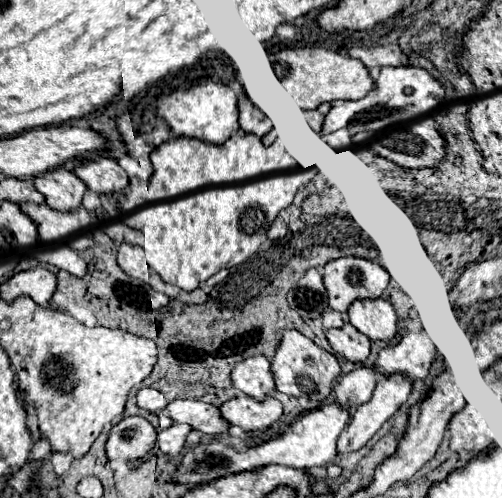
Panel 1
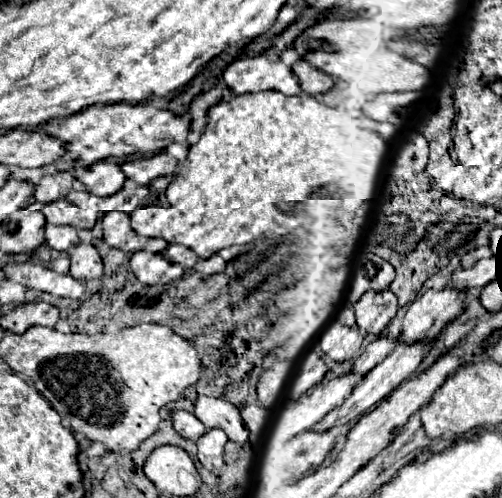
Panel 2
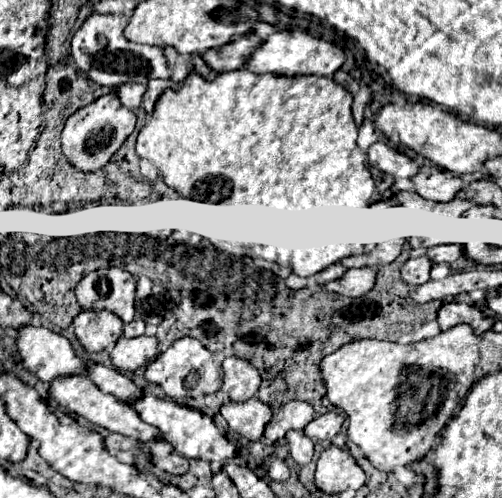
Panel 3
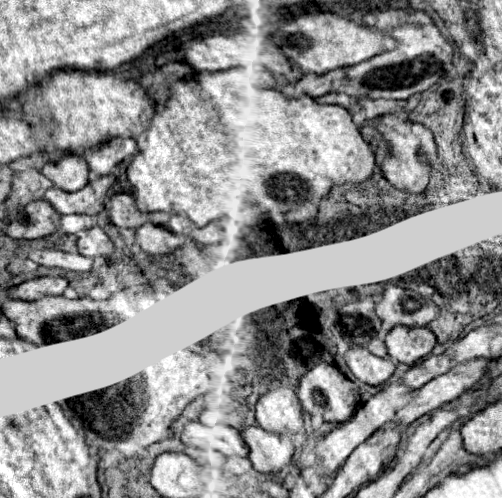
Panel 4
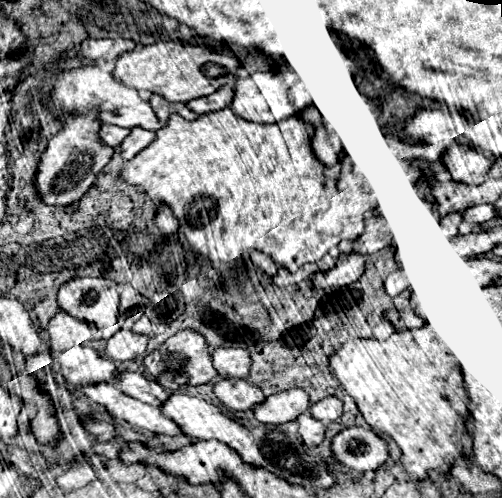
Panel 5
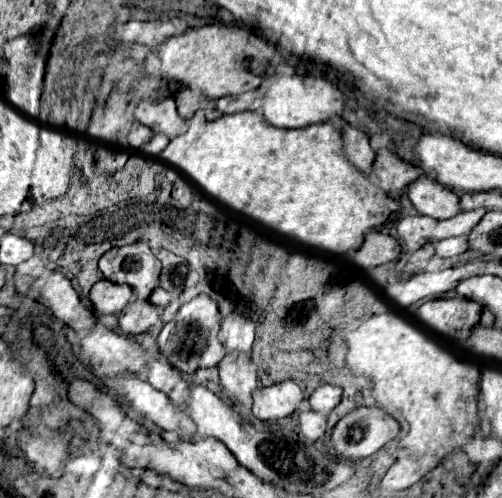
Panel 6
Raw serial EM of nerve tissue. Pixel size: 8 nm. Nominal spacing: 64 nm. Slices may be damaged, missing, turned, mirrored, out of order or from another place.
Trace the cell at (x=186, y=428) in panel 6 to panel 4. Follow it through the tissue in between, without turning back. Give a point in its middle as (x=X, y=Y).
(x=444, y=388)

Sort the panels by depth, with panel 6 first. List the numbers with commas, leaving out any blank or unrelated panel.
6, 5, 1, 3, 2, 4

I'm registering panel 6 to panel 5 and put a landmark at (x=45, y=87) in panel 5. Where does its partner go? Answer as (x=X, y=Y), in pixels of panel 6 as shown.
(x=70, y=70)

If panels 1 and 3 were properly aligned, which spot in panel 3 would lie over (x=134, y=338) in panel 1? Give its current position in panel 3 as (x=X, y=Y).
(x=357, y=353)

